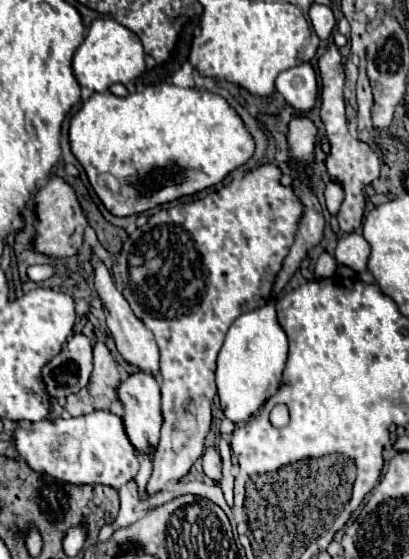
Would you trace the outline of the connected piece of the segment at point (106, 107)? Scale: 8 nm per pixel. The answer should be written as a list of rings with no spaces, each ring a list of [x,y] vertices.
[[[167,82],[146,86],[125,98],[117,98],[111,92],[95,92],[71,118],[69,144],[87,172],[95,194],[113,216],[139,214],[181,196],[201,192],[245,164],[255,150],[253,138],[241,118],[221,96],[197,88],[177,88]]]

